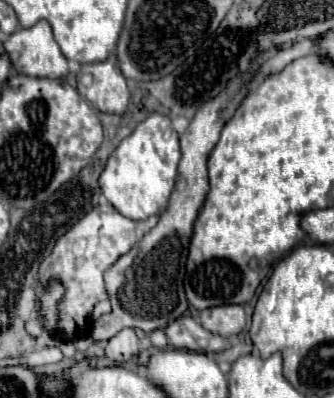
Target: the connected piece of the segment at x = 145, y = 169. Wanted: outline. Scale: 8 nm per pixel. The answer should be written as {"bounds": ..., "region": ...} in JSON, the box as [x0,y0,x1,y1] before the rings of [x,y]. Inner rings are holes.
{"bounds":[98,113,180,219],"region":[[[150,113],[110,153],[98,183],[106,199],[122,215],[130,219],[148,219],[150,215],[160,213],[166,207],[174,187],[178,161],[180,161],[180,143],[178,143],[178,133],[172,129],[170,117],[162,113]]]}

